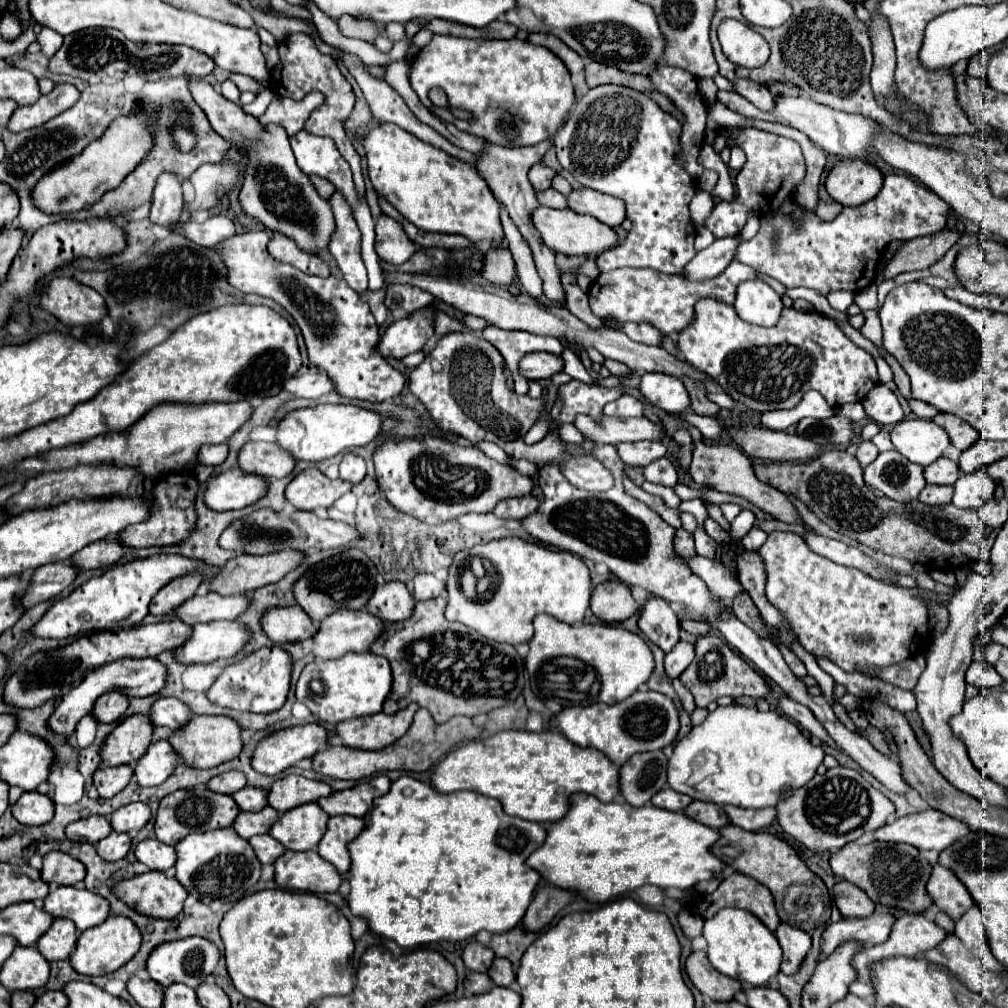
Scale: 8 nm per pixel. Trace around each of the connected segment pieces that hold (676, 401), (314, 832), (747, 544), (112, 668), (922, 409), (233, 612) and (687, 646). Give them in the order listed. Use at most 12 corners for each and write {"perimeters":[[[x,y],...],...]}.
{"perimeters":[[[644,373],[642,395],[666,413],[690,407],[678,377]],[[318,803],[286,811],[270,829],[290,851],[318,847],[330,815]],[[752,528],[742,538],[745,550],[758,551],[767,534],[760,528]],[[154,657],[102,665],[72,687],[50,717],[70,735],[102,693],[148,697],[168,669]],[[916,399],[909,401],[919,418],[932,419],[939,413],[935,407]],[[194,595],[176,609],[188,625],[238,619],[250,595]],[[678,643],[664,659],[670,679],[694,657],[692,643]]]}

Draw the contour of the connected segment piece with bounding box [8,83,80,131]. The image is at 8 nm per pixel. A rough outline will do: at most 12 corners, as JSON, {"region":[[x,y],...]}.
{"region":[[58,83],[34,105],[18,107],[10,131],[38,127],[70,109],[80,91]]}

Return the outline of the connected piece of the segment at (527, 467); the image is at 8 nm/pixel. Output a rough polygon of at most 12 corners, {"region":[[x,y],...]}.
{"region":[[514,459],[510,465],[524,475],[538,473],[538,465],[532,461]]}

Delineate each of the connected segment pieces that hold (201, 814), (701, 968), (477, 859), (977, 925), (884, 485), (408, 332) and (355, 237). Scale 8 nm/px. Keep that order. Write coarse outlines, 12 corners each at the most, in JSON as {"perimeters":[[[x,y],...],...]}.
{"perimeters":[[[208,787],[160,801],[156,839],[176,845],[190,833],[232,827],[232,795]],[[692,951],[686,971],[712,1001],[732,1001],[740,981],[712,969],[704,951]],[[404,774],[350,911],[416,949],[522,921],[544,825]],[[976,905],[956,921],[954,935],[984,969],[1006,969],[990,953]],[[884,451],[864,481],[898,503],[926,485],[922,465]],[[422,309],[394,321],[376,351],[402,359],[422,351],[432,335],[432,313]],[[340,193],[330,197],[336,233],[330,241],[346,283],[368,289],[362,233]]]}

